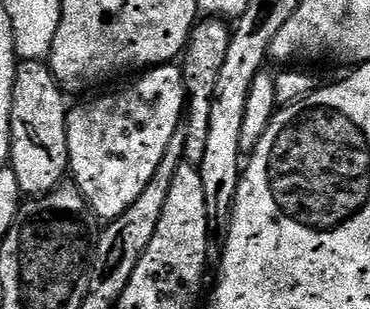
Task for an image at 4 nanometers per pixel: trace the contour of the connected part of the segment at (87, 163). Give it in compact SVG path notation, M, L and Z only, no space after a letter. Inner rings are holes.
M174 62L160 63L157 67L146 68L138 76L136 83L128 85L124 91L115 91L112 95L103 95L92 103L79 103L67 113L67 162L69 175L74 186L85 197L87 206L91 208L96 220L110 221L121 217L137 197L141 197L141 189L149 185L149 177L153 177L153 169L161 165L161 157L165 157L165 149L169 149L169 137L180 130L181 120L187 106L187 90L183 80L183 68Z

